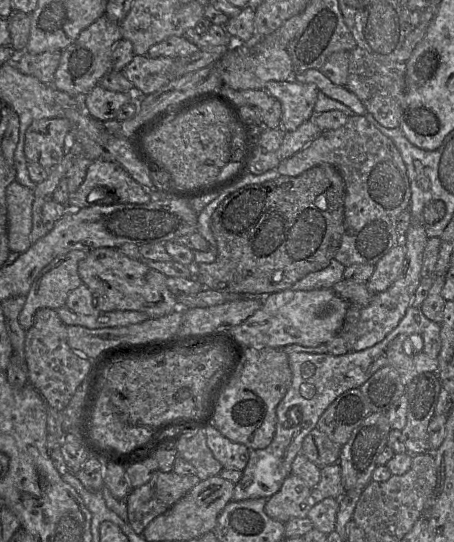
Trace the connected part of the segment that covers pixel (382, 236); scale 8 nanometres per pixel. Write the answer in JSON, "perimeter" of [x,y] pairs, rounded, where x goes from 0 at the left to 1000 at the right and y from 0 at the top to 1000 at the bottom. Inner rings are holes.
{"perimeter":[[[780,212],[758,232],[711,242],[650,286],[619,295],[610,314],[623,325],[656,325],[711,301],[736,306],[760,336],[758,432],[738,478],[760,493],[826,489],[888,443],[872,426],[872,410],[881,393],[901,386],[905,347],[879,277],[804,212]]]}

